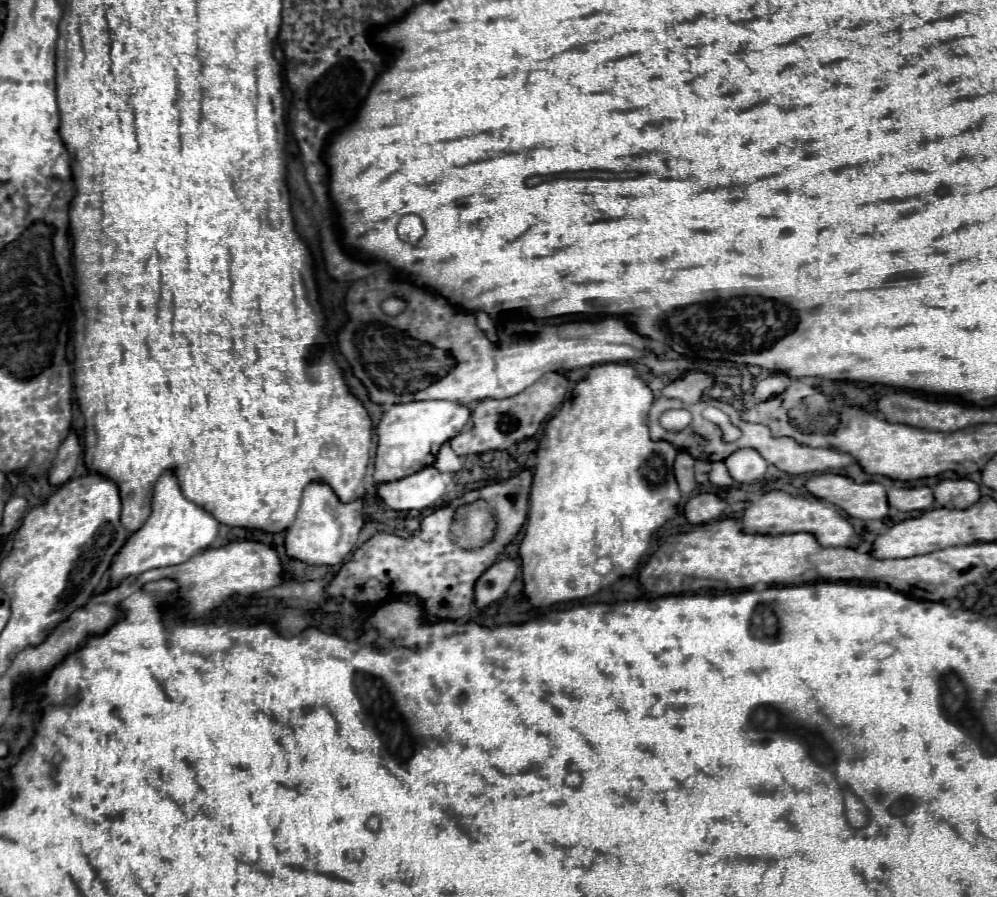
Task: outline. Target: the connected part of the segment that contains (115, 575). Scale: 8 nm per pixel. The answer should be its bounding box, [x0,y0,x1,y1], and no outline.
[110,472,220,588]

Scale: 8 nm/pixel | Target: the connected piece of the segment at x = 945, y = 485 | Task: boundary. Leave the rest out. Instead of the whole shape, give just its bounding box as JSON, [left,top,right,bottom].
[934,478,980,510]

